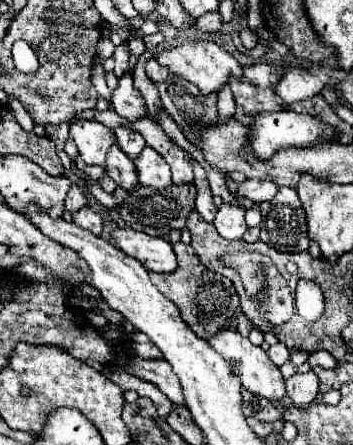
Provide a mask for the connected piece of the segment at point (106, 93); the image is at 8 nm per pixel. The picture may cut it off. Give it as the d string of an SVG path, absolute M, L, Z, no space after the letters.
M100 63L96 64L92 68L91 72L92 83L99 96L111 101L111 90L108 88L105 81L105 71Z

